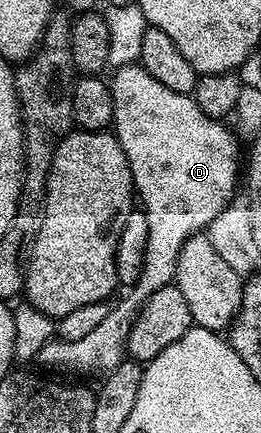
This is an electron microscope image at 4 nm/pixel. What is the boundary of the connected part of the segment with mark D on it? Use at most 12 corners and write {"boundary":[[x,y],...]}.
{"boundary":[[149,71],[110,78],[149,219],[141,291],[236,196],[236,136]]}

